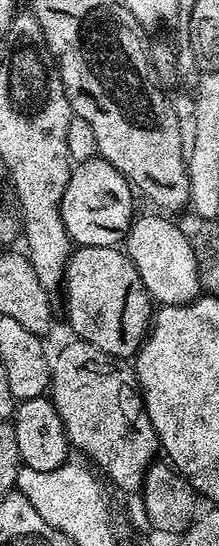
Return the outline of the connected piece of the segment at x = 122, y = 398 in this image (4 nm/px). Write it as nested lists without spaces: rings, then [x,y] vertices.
[[[70,338],[70,341],[59,350],[58,357],[53,357],[48,392],[64,422],[64,430],[70,440],[71,449],[75,453],[83,452],[91,460],[91,465],[99,464],[103,472],[101,475],[106,475],[122,494],[137,493],[142,487],[146,472],[151,464],[155,463],[157,456],[154,455],[159,455],[160,445],[156,430],[146,413],[146,404],[142,400],[133,367],[125,359],[109,356],[107,352],[88,342]]]

